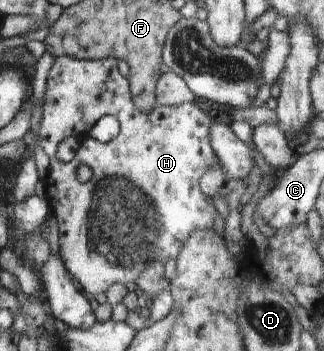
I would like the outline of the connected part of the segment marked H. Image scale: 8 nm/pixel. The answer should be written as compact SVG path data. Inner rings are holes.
M57 56L49 74L47 76L47 85L44 95L44 103L42 105L42 118L40 128L38 129L37 144L41 145L41 149L45 151L50 159L48 174L44 180L44 187L47 195L48 203L51 211L55 216L55 221L58 223L57 231L59 235L59 253L71 277L75 277L83 291L91 293L91 295L99 295L105 293L113 284L133 283L138 275L141 275L141 270L150 262L151 259L157 258L161 263L165 263L169 259L175 259L183 247L184 241L193 230L204 230L212 227L216 213L213 200L208 198L200 188L200 177L211 166L215 165L216 155L209 143L209 128L213 124L213 119L207 112L201 110L196 102L184 103L178 106L159 106L153 108L149 113L143 113L138 110L130 96L130 83L128 78L125 78L117 69L117 60L114 57L106 57L97 60L78 60L69 56ZM101 116L115 116L118 119L120 130L117 137L110 139L107 143L100 142L94 137L91 137L91 128L95 125ZM67 137L75 137L79 141L79 148L73 159L69 162L61 162L57 160L55 152L57 145ZM79 165L87 165L91 168L91 178L82 183L77 179L76 171Z

